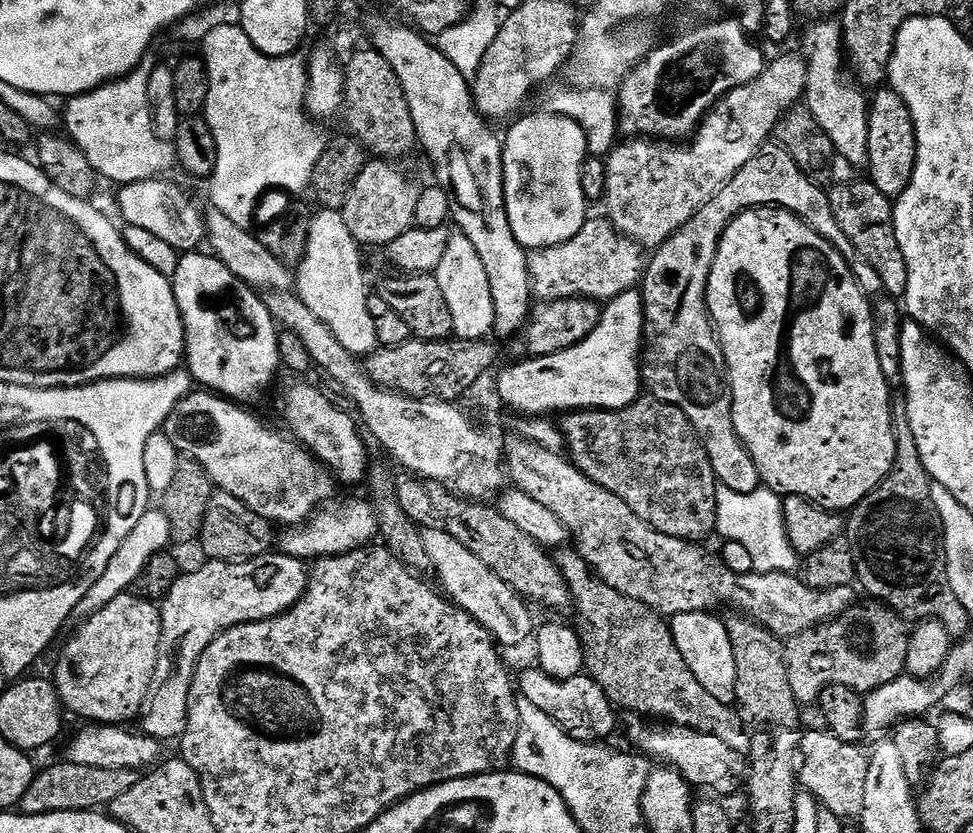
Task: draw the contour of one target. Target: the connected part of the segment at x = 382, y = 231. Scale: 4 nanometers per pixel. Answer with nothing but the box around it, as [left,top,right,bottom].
[342,158,422,249]

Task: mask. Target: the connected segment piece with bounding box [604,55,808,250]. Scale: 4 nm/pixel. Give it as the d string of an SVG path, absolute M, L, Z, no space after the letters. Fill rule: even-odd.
M799 55L780 56L769 63L764 71L746 86L738 86L729 92L715 108L700 122L694 135L687 142L676 142L669 146L655 138L628 138L617 143L606 157L604 168L604 200L608 203L607 219L626 239L632 240L645 250L661 248L750 158L754 158L769 143L776 125L784 119L789 108L797 107L804 94L804 83L808 73L807 63Z

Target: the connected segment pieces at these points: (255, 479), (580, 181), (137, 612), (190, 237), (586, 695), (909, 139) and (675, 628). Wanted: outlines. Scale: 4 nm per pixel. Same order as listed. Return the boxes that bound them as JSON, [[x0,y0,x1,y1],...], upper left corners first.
[[164,390,338,526],[502,115,589,250],[54,594,160,726],[120,178,206,254],[518,666,617,742],[868,86,916,201],[671,612,736,704]]

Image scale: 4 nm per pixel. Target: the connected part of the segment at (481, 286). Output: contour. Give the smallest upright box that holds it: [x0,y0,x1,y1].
[434,234,496,340]

